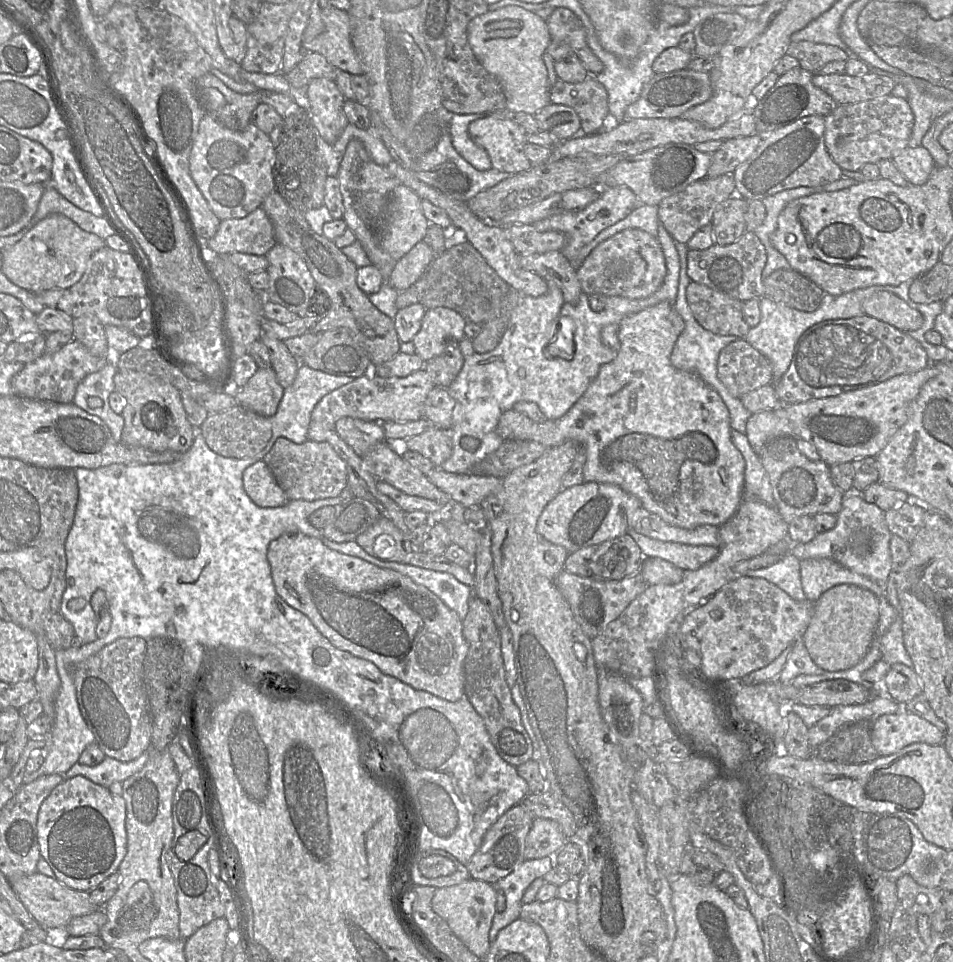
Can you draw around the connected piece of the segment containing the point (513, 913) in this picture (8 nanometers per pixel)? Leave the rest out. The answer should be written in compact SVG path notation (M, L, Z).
M554 856L525 860L506 877L492 884L497 891L504 893L506 909L503 912L496 912L494 915L489 932L490 944L496 940L501 929L519 918L523 905L522 897L529 885L535 879L543 878L556 866Z

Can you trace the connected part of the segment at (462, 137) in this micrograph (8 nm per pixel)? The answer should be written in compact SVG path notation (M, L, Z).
M488 113L453 114L450 121L450 134L455 150L474 168L485 171L492 168L488 153L469 136L469 125Z

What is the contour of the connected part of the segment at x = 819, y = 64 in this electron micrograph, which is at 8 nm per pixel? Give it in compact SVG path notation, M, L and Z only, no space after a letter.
M791 41L787 53L796 58L800 67L814 74L820 74L821 69L829 62L842 60L846 61L851 56L843 49L828 45L813 43L810 41Z

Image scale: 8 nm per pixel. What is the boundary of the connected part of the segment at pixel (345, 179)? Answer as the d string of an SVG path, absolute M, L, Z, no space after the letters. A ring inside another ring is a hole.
M356 139L347 144L337 178L343 197L343 220L361 243L371 263L383 274L384 282L387 282L398 260L381 247L378 234L388 212L391 193L401 183L385 166L375 163L363 143Z

